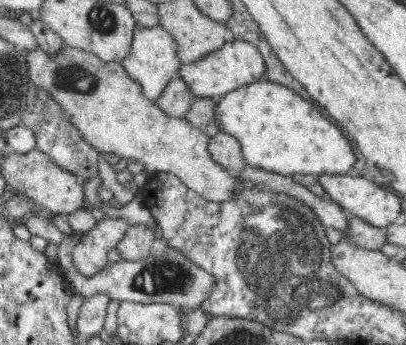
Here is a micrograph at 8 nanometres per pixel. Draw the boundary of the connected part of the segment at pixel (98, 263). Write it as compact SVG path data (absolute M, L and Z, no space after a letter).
M104 218L95 228L83 233L81 242L73 248L73 266L83 276L97 274L109 264L108 253L115 243L125 238L129 223L122 218Z

